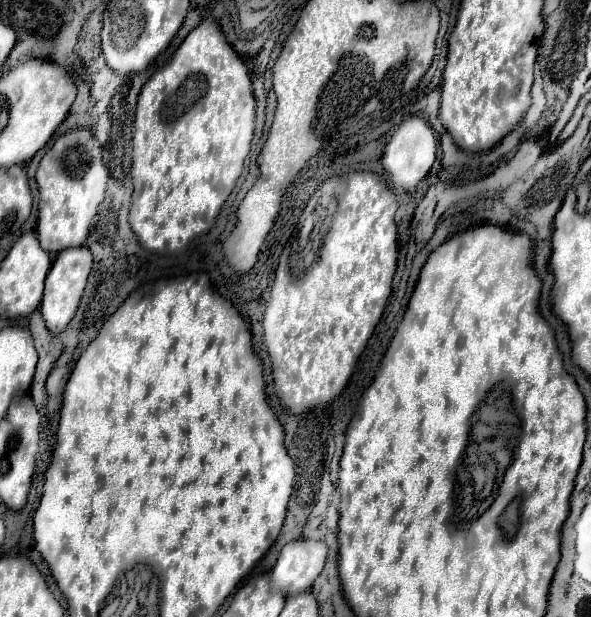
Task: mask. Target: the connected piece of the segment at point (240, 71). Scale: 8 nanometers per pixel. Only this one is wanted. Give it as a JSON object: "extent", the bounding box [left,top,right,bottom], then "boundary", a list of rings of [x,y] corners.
{"extent":[130,18,256,252],"boundary":[[[204,18],[200,26],[184,38],[172,60],[142,86],[138,96],[132,136],[134,160],[130,174],[134,192],[130,226],[144,248],[178,252],[184,250],[194,236],[204,234],[214,226],[222,204],[232,194],[244,170],[244,160],[254,136],[254,112],[256,100],[248,68],[226,42],[220,26],[212,18]]]}

